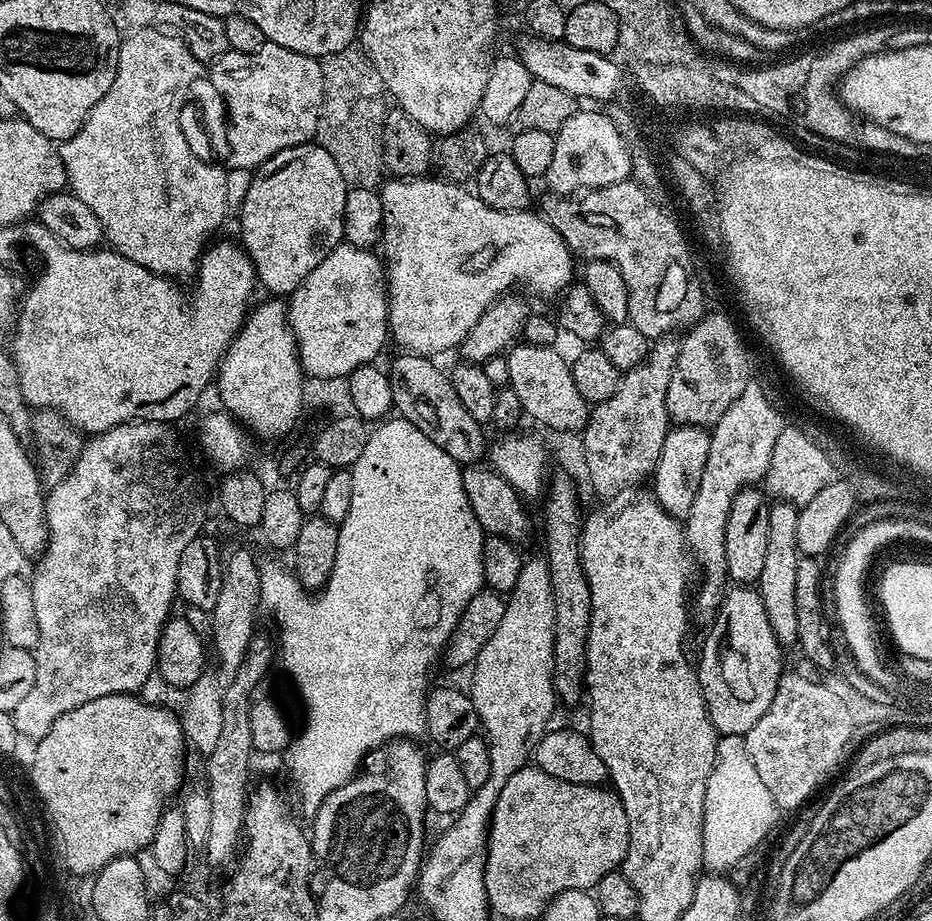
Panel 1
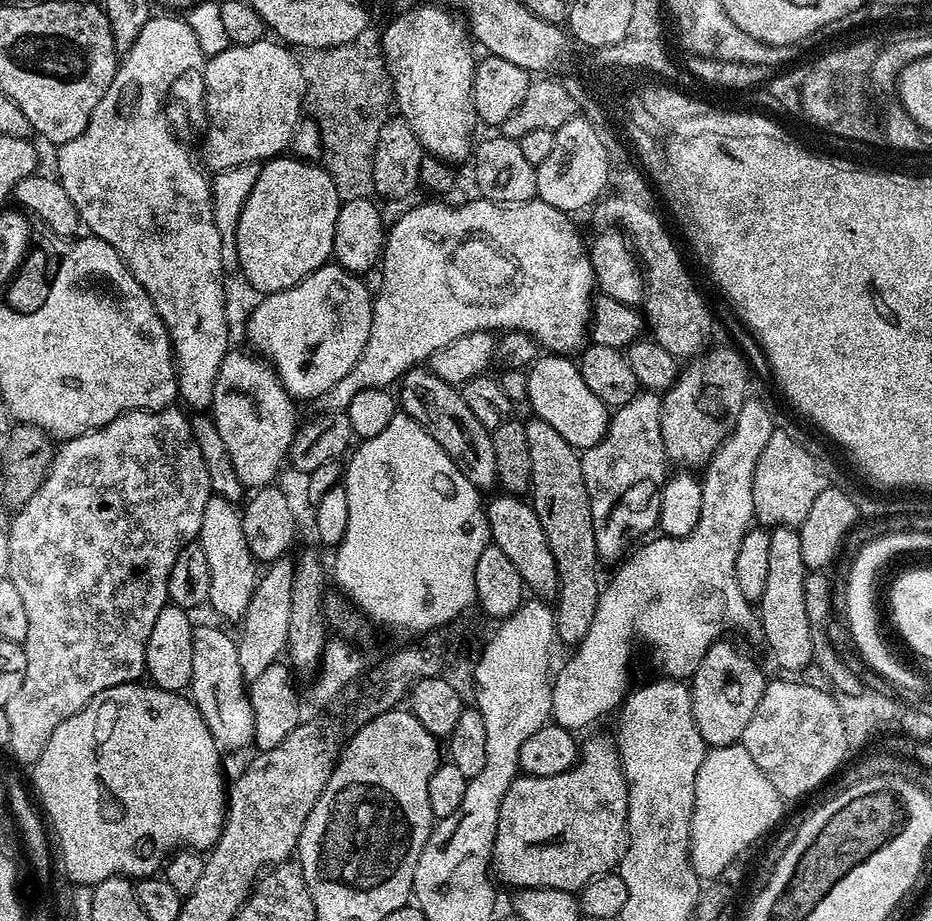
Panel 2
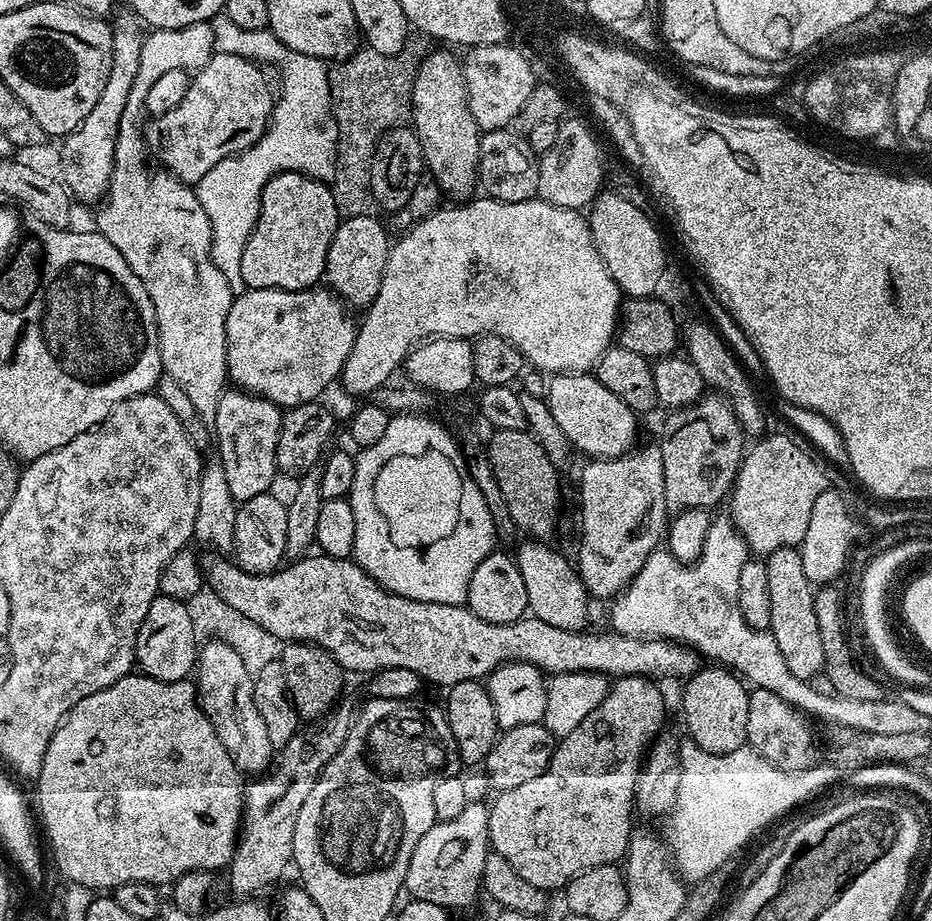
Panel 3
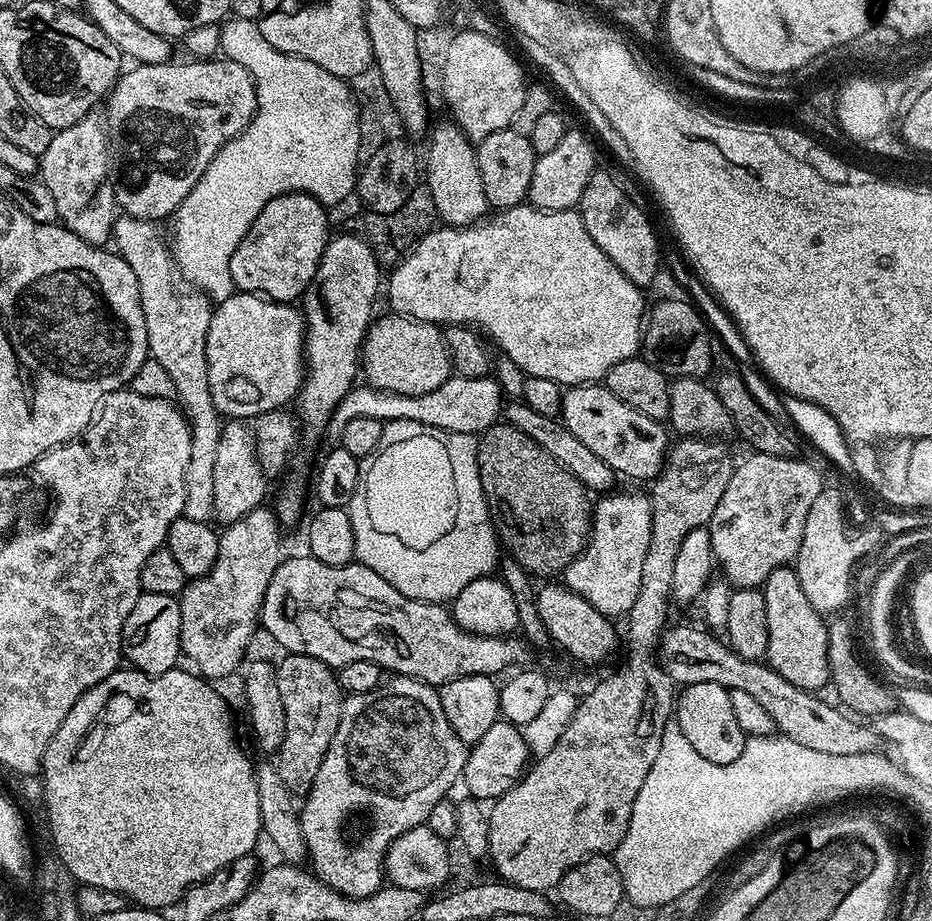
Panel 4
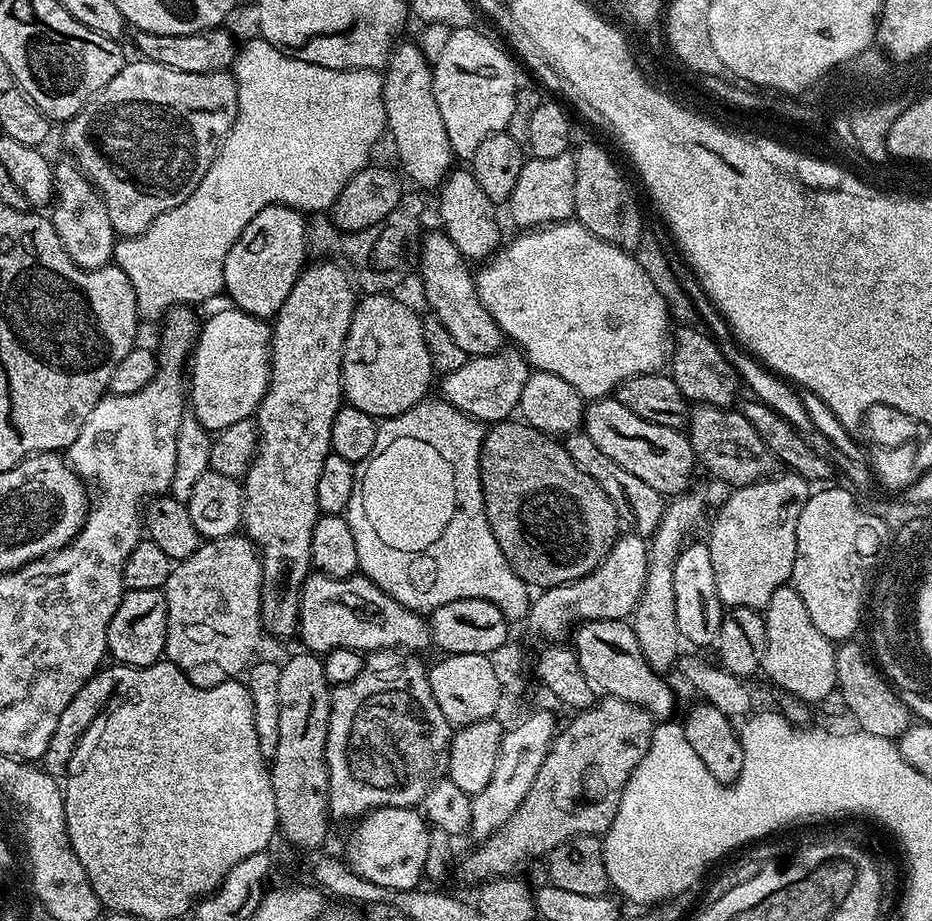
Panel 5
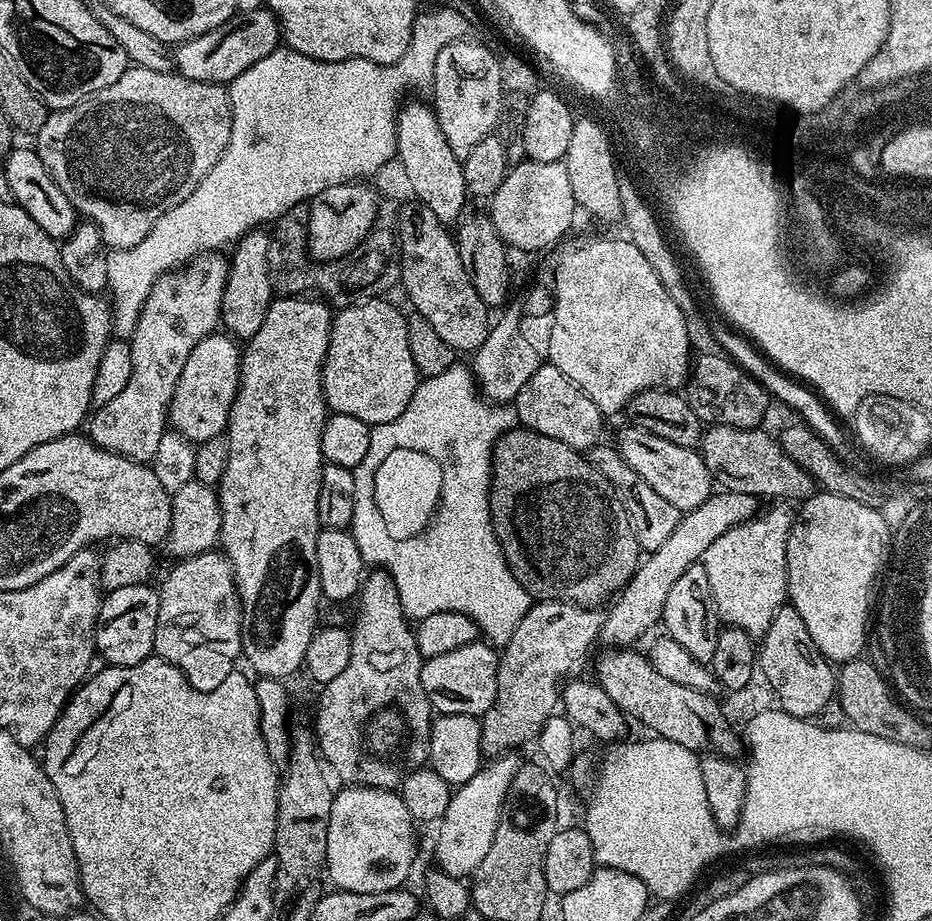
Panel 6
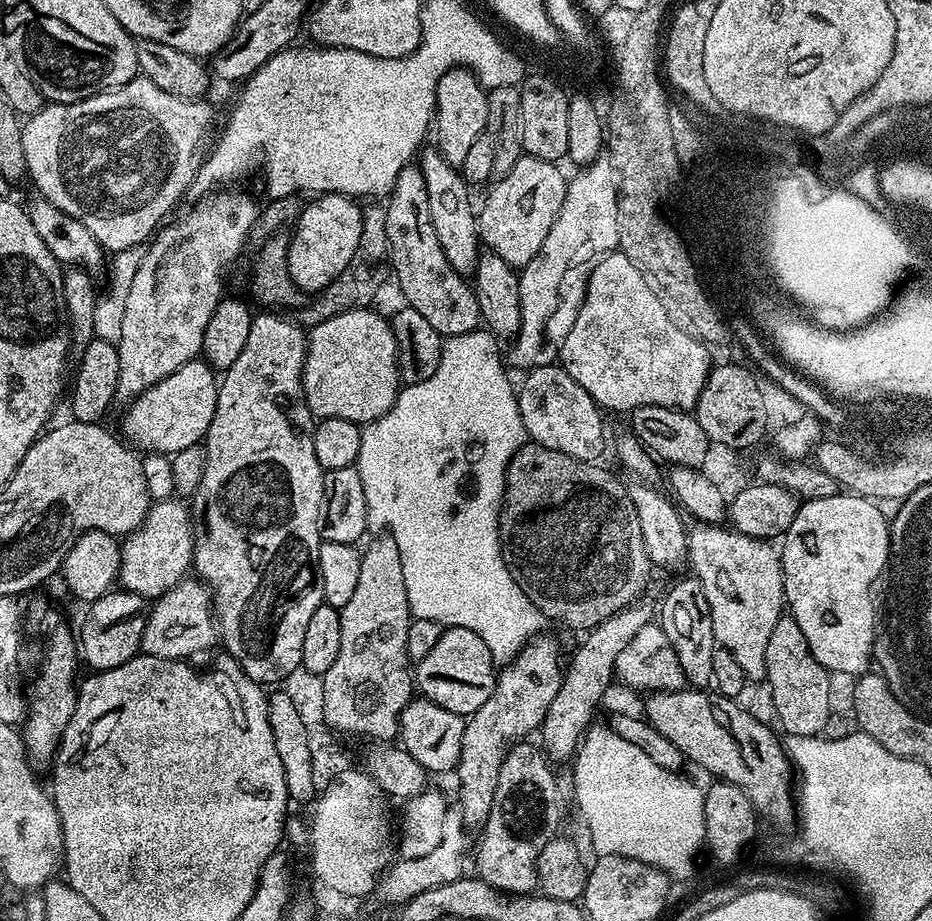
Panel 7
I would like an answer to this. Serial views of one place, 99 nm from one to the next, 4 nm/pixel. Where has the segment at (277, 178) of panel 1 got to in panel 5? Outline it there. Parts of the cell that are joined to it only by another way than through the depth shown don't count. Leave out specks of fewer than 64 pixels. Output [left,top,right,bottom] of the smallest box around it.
[224,204,308,320]

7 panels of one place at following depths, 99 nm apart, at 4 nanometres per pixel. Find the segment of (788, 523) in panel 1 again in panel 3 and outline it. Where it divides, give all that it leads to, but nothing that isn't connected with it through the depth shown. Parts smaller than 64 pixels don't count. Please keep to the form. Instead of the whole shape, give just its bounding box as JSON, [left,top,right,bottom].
[766,547,824,681]

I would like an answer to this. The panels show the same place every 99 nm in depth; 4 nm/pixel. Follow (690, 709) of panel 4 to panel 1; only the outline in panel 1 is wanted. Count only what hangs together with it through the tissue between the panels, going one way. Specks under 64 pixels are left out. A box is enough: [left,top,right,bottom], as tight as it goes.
[698,587,786,737]

